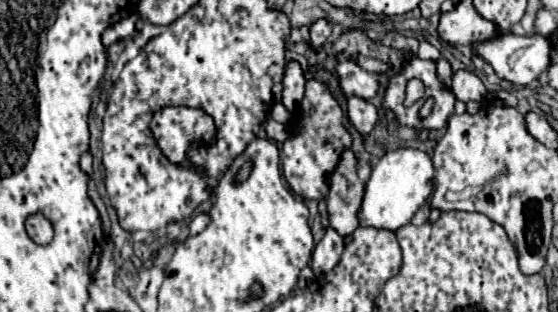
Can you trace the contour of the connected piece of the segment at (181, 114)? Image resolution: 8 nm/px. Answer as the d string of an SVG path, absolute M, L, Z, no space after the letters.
M184 106L164 108L154 114L150 128L152 128L152 134L154 134L160 150L166 154L166 158L178 166L184 166L184 168L190 168L188 150L194 142L198 142L200 146L214 146L214 142L216 142L214 118L198 108L184 108Z

